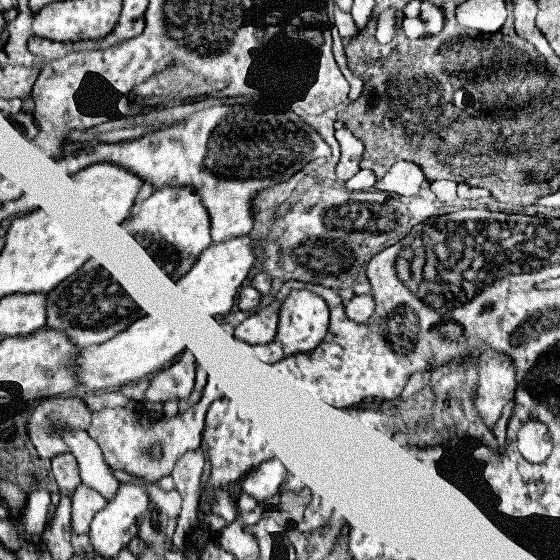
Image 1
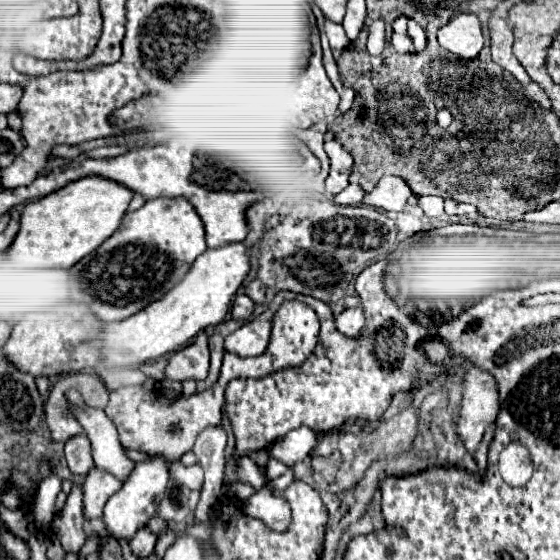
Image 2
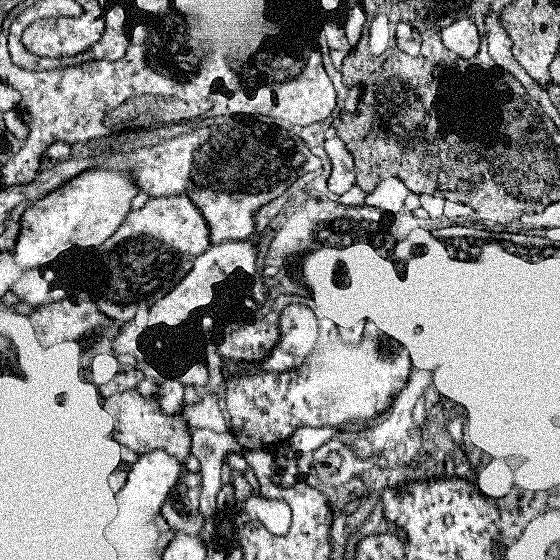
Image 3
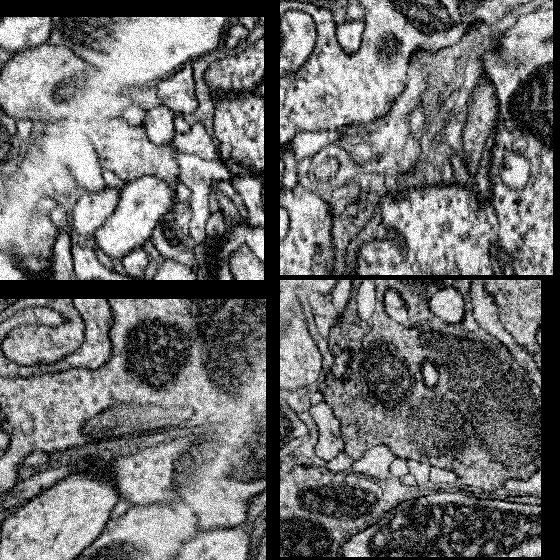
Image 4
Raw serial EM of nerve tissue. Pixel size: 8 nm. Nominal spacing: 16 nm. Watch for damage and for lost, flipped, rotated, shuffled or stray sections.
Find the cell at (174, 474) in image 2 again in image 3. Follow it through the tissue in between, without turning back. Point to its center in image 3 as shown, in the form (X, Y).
(190, 480)

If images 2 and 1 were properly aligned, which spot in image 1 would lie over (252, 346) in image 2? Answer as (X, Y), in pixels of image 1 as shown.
(261, 335)

